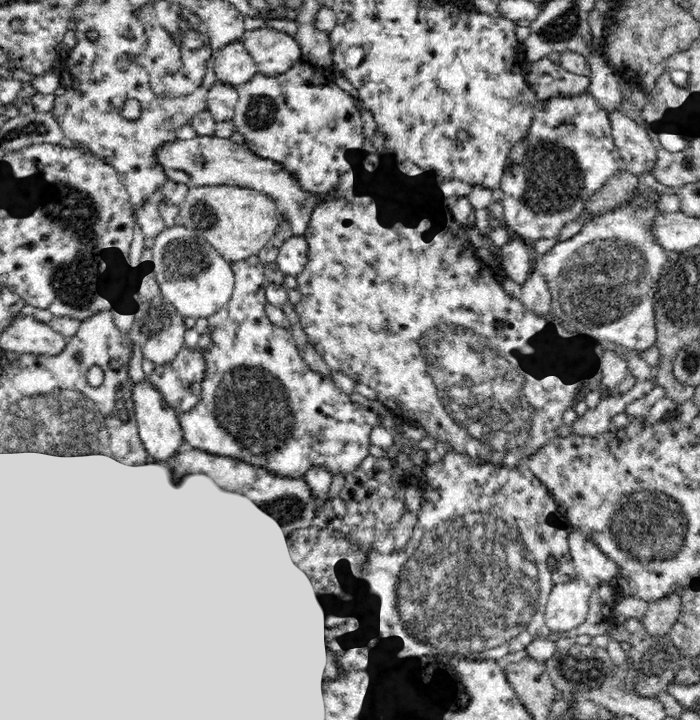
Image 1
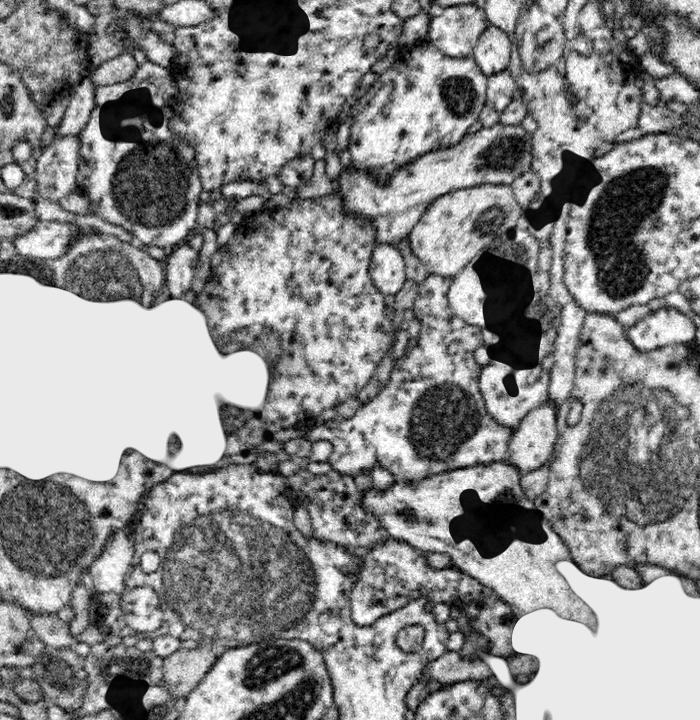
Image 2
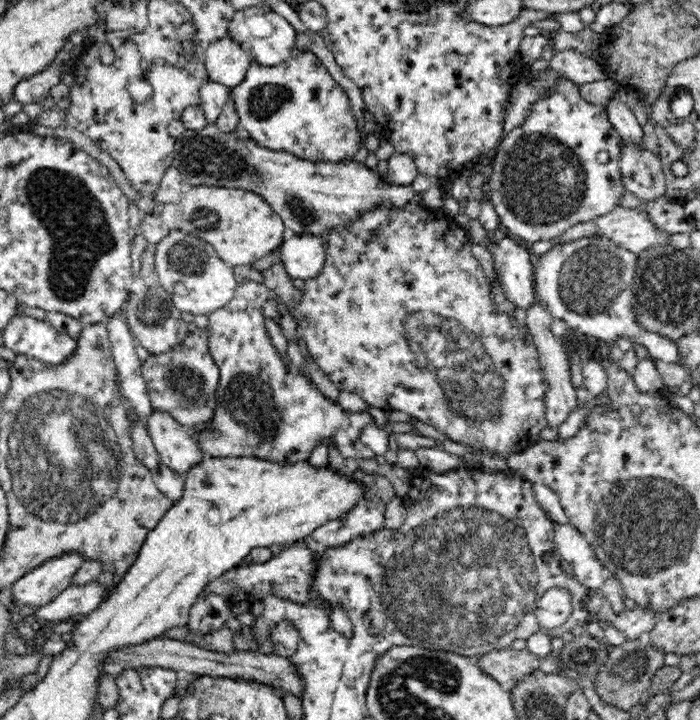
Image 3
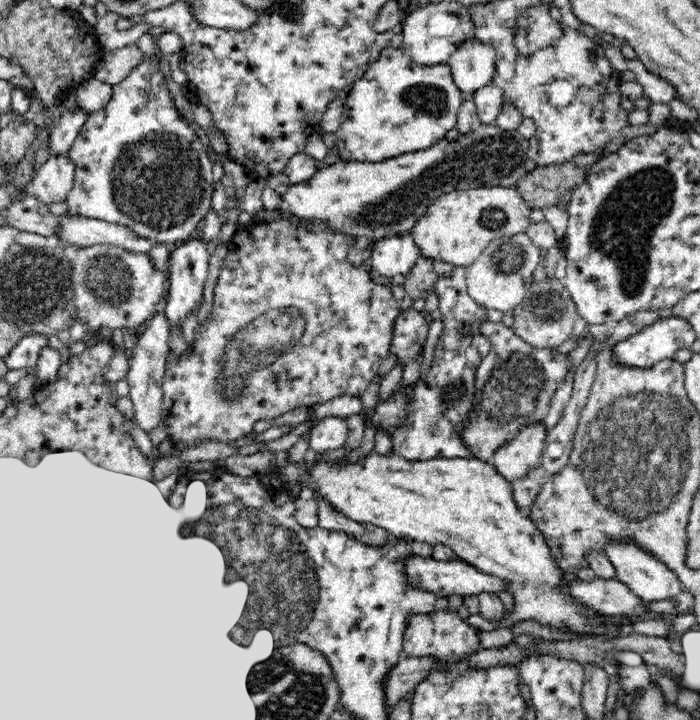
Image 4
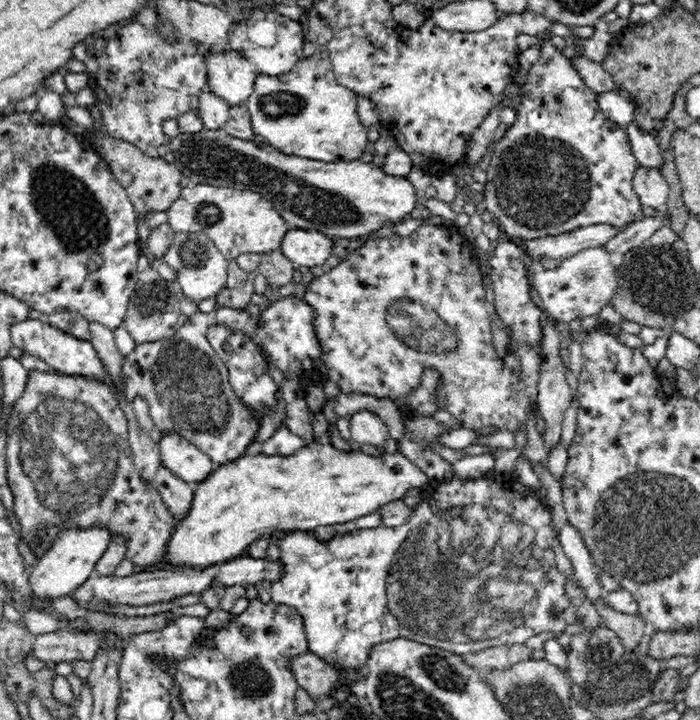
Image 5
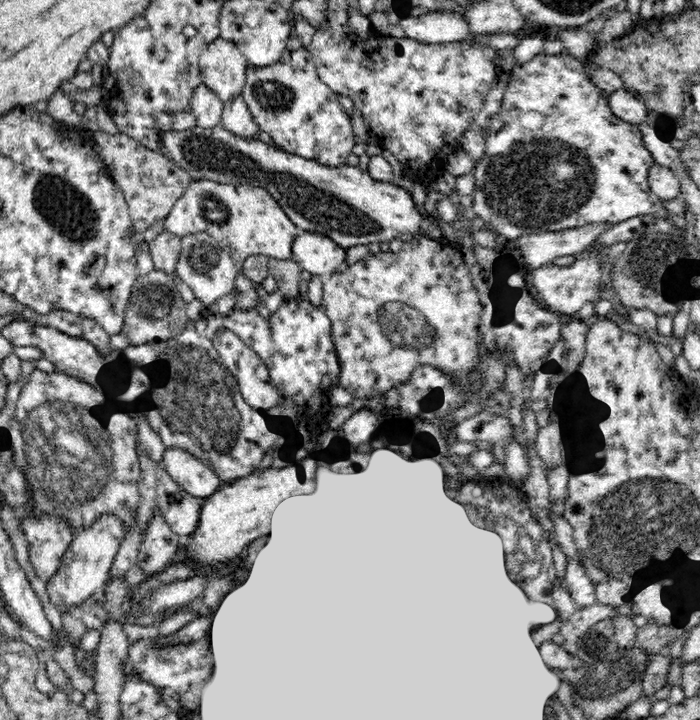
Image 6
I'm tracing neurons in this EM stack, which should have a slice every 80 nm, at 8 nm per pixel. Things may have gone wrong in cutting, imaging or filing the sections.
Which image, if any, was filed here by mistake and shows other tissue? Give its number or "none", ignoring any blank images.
none

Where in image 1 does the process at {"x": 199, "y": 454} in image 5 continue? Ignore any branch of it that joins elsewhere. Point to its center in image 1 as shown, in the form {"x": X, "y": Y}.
{"x": 159, "y": 429}

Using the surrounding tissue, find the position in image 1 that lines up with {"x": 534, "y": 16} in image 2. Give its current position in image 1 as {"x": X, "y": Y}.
{"x": 184, "y": 31}

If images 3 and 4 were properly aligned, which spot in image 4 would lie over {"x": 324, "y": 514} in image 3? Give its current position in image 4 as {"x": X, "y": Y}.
{"x": 375, "y": 514}

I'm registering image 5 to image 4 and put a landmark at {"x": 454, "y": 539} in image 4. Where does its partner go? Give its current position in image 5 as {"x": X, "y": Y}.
{"x": 249, "y": 536}

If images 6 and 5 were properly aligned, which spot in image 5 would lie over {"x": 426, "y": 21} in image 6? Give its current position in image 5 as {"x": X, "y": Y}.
{"x": 447, "y": 11}

